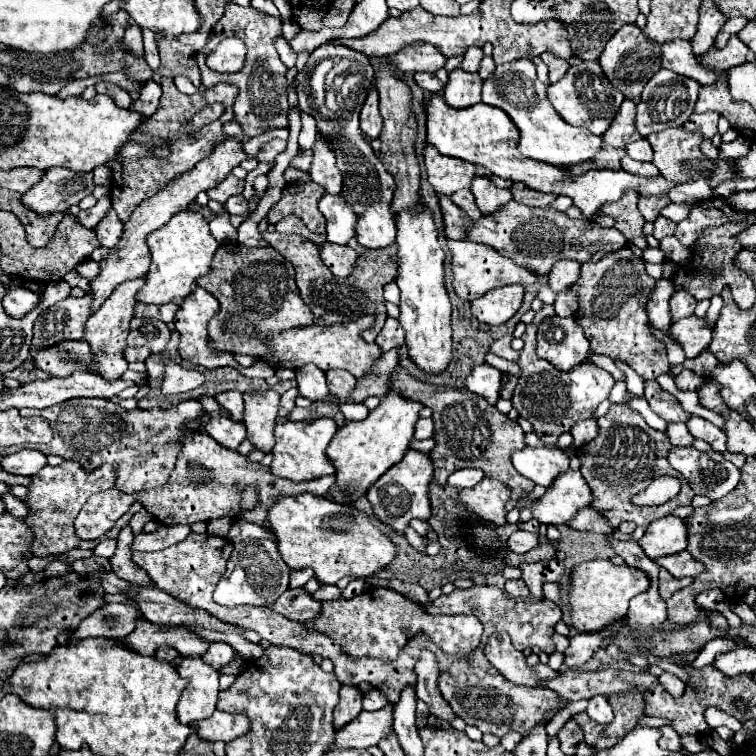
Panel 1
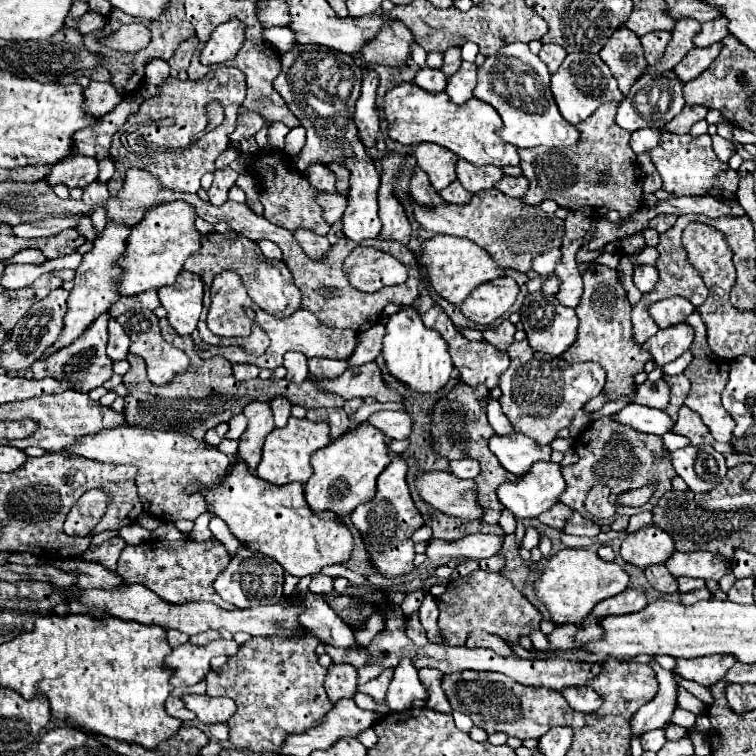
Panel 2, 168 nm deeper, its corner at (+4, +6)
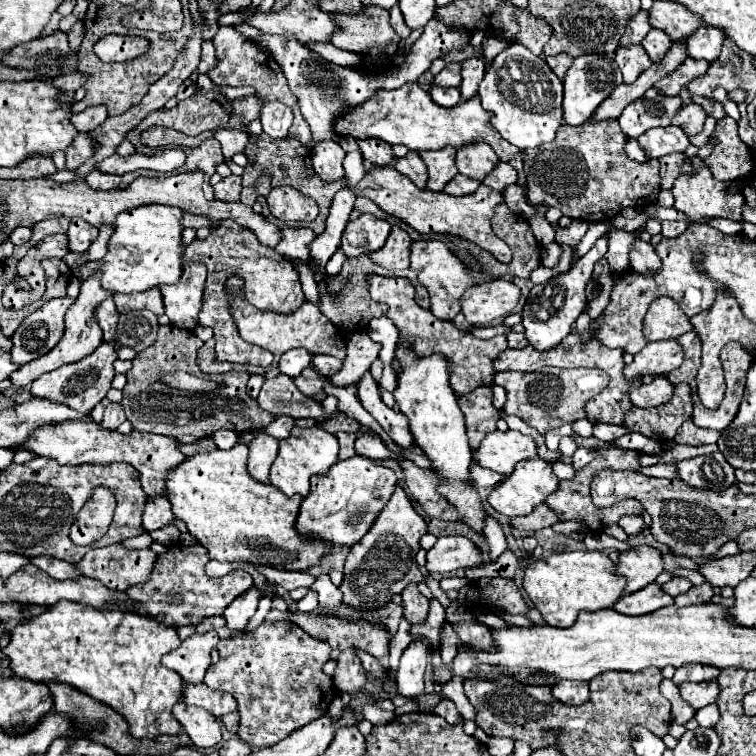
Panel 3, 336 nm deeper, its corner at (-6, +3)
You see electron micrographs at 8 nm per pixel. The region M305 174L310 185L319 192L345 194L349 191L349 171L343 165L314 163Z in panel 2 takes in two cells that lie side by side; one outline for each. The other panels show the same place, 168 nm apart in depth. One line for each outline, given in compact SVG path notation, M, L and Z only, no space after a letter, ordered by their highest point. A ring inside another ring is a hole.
M314 163L306 169L306 177L313 188L323 193L337 193L335 173L324 163Z
M329 164L328 168L335 173L335 188L336 192L340 194L345 194L349 191L349 171L343 168L340 164Z

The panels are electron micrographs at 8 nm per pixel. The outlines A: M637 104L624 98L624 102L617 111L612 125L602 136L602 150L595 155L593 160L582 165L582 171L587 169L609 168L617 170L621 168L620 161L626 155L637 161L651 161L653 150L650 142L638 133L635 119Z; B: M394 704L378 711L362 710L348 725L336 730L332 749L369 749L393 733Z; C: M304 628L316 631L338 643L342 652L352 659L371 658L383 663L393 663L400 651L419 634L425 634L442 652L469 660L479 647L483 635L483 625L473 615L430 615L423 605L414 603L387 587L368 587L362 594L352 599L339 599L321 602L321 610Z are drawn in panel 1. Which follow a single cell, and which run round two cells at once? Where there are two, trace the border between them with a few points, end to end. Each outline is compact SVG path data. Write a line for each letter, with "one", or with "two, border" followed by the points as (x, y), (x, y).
A: two, border (643, 138), (631, 141), (625, 147), (627, 154)
B: one
C: one

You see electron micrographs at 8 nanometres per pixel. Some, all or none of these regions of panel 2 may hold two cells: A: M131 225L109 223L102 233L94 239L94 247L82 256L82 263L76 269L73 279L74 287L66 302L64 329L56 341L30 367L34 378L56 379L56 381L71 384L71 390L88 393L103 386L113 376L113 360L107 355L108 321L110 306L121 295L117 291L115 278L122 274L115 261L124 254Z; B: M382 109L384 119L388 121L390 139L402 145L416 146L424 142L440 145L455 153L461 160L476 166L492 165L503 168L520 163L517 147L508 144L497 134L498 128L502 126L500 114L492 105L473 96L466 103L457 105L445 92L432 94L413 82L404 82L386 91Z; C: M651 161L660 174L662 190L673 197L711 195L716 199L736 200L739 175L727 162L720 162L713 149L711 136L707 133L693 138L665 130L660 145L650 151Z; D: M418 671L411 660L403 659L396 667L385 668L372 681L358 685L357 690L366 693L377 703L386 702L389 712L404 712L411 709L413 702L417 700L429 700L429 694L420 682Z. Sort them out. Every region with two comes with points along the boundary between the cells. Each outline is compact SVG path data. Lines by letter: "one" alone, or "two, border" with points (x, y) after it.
A: two, border (106, 312), (103, 312), (70, 344), (39, 359)
B: one
C: one
D: two, border (393, 668), (391, 679), (385, 692), (385, 701)

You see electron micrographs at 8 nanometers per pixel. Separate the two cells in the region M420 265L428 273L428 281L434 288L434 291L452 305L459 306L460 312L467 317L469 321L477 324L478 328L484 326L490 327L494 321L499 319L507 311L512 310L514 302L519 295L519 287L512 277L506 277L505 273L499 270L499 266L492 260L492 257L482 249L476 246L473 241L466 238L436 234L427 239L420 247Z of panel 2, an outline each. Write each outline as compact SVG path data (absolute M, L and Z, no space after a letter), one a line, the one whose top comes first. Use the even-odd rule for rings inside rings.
M436 234L422 243L420 265L426 269L428 281L440 298L456 306L462 305L468 294L478 285L505 276L482 247L466 238L446 234Z
M500 276L493 281L474 288L462 305L460 312L478 328L490 327L507 311L512 310L519 295L516 281L512 277Z

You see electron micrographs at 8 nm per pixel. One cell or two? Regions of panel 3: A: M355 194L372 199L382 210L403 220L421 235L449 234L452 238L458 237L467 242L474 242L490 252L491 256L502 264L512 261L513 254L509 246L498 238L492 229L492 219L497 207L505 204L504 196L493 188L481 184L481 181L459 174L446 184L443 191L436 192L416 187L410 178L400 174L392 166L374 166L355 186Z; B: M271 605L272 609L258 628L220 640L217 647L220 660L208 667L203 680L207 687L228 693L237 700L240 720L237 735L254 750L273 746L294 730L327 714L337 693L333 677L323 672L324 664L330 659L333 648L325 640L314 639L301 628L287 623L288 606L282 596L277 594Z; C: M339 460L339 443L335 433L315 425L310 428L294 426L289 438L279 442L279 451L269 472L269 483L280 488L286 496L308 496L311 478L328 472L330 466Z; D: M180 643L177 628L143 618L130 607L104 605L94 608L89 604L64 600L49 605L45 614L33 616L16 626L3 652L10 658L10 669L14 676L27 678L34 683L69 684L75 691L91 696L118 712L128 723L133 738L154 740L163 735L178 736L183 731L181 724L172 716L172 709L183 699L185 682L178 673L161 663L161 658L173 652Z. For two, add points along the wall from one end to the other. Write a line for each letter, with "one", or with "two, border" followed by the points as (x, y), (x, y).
A: two, border (481, 185), (472, 194), (467, 195), (455, 196), (442, 191)
B: one
C: one
D: one

